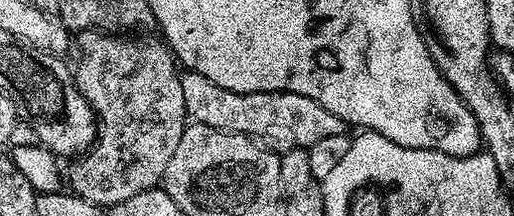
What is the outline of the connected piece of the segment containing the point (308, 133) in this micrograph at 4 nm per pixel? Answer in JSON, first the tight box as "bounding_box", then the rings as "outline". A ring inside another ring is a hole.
{"bounding_box":[181,71,348,154],"outline":[[[189,71],[183,72],[181,78],[184,87],[184,107],[191,122],[251,137],[259,145],[279,154],[287,153],[289,149],[309,147],[322,139],[328,139],[329,136],[340,136],[348,129],[345,121],[304,95],[237,93],[224,87],[216,87],[212,79],[204,79],[204,75]]]}

